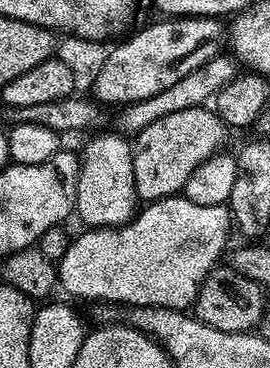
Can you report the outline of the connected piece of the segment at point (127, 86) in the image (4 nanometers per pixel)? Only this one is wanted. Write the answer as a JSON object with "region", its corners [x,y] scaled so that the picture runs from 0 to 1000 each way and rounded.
{"region":[[[644,43],[607,57],[622,60],[570,60],[515,92],[485,90],[452,109],[470,114],[441,111],[441,125],[411,133],[341,236],[344,264],[367,280],[396,277],[411,293],[433,293],[474,277],[548,272],[548,261],[637,239],[652,217],[681,217],[696,196],[741,185],[826,133],[830,71],[807,49]]]}

